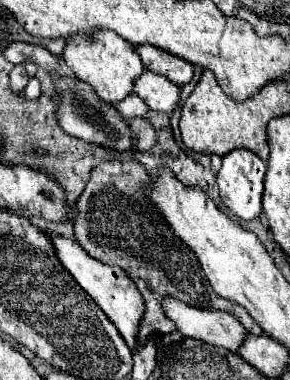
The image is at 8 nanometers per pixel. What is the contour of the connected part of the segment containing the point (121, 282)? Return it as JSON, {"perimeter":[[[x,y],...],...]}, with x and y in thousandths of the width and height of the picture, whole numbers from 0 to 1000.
{"perimeter":[[[172,618],[172,624],[179,624],[179,639],[186,639],[186,655],[193,655],[193,671],[200,671],[207,692],[234,708],[234,718],[262,734],[262,745],[345,803],[345,813],[372,829],[372,839],[400,855],[400,866],[428,887],[448,924],[469,929],[476,855],[483,855],[490,824],[503,813],[497,792],[490,792],[490,776],[476,771],[476,755],[469,750],[455,755],[448,729],[421,708],[317,682],[269,639],[255,639],[255,634],[241,634],[241,629],[214,624],[214,618]]]}

